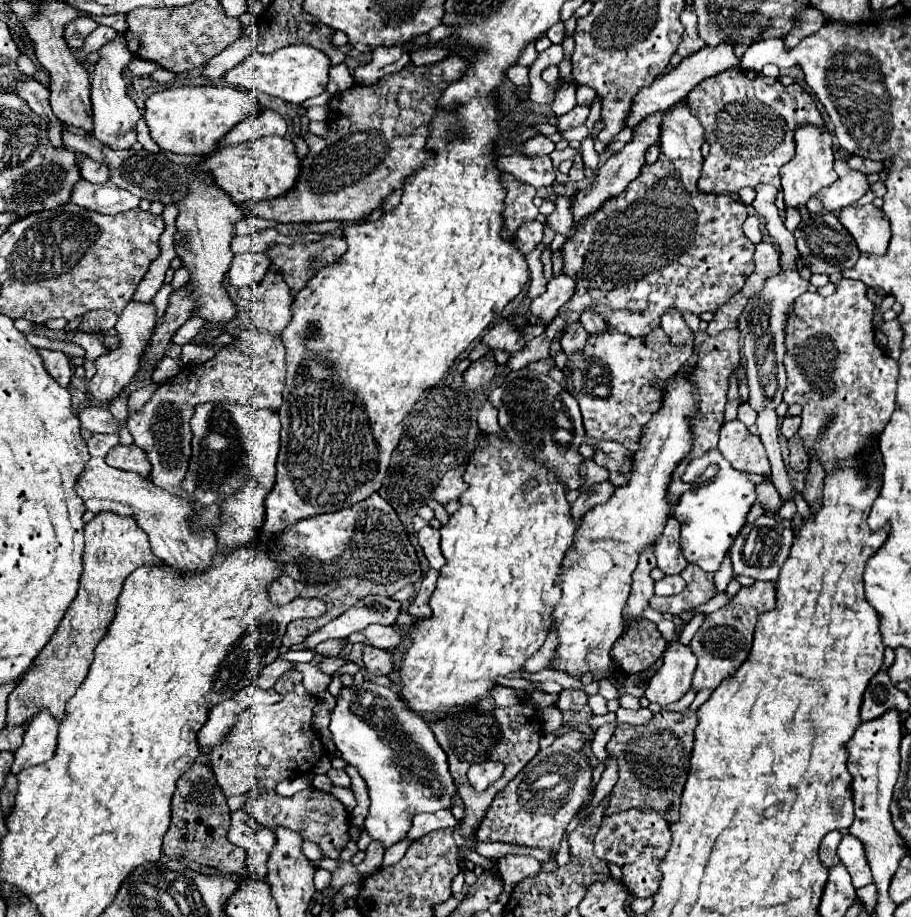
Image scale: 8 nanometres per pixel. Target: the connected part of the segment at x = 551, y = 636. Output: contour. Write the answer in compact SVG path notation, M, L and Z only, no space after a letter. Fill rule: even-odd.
M550 627L548 637L546 637L546 643L542 645L542 649L540 649L538 653L534 653L534 655L526 661L524 669L526 669L528 673L538 673L538 671L542 671L542 669L552 669L552 663L554 663L554 659L556 659L556 645L558 645L556 629Z

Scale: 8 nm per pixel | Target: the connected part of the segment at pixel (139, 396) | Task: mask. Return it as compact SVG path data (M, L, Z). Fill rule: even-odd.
M152 383L150 387L144 387L144 389L134 391L134 393L130 395L130 399L128 399L128 409L130 409L130 411L140 409L140 405L144 405L144 403L148 401L148 397L154 393L154 389L156 389L156 387L158 387L158 383Z

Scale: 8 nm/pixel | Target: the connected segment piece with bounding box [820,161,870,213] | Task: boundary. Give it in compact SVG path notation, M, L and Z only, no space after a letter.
M836 161L834 169L838 173L838 181L834 181L830 187L824 187L820 191L820 199L826 211L838 213L840 209L856 203L870 189L870 185L866 175L850 169L846 161Z

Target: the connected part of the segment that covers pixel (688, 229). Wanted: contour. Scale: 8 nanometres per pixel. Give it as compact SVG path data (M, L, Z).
M678 103L670 113L666 113L660 133L662 157L652 165L644 165L640 175L628 185L628 189L624 189L616 197L610 197L596 213L582 219L576 227L576 233L564 243L564 275L568 275L576 283L574 297L560 309L556 321L552 321L552 325L548 325L542 335L528 341L526 349L508 359L506 367L522 369L532 361L546 359L550 345L562 339L566 325L578 323L582 311L586 309L600 315L604 323L616 331L630 337L642 337L660 327L660 317L670 309L694 315L716 311L744 287L744 281L754 269L754 243L744 235L742 229L748 211L730 195L712 195L698 189L702 165L700 147L704 143L702 131L704 129L688 113L686 105Z

